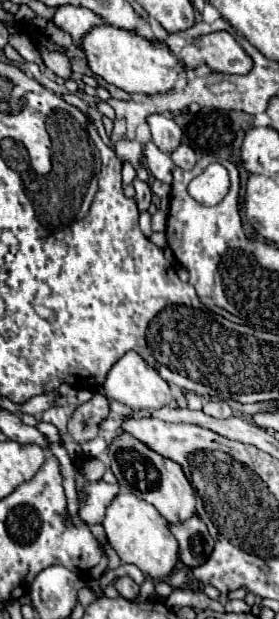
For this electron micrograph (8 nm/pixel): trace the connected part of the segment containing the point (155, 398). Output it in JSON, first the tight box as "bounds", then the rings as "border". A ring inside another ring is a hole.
{"bounds":[100,351,172,409],"border":[[[128,351],[124,357],[120,357],[112,365],[112,369],[106,375],[104,385],[100,385],[100,391],[106,397],[116,399],[116,401],[120,401],[132,409],[158,409],[158,407],[172,403],[172,393],[170,393],[168,383],[136,351]]]}

